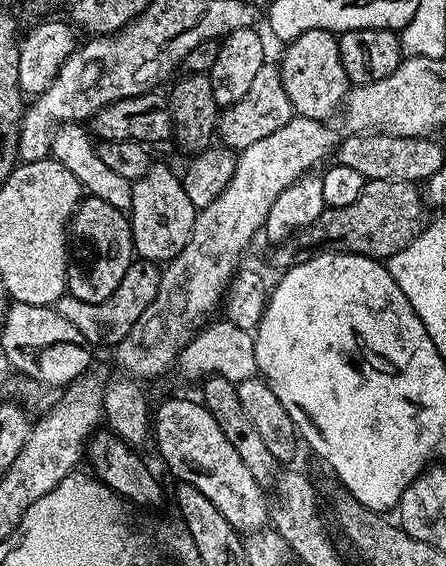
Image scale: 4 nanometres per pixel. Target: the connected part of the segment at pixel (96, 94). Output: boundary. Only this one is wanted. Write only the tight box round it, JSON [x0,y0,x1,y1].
[17,35,105,162]

